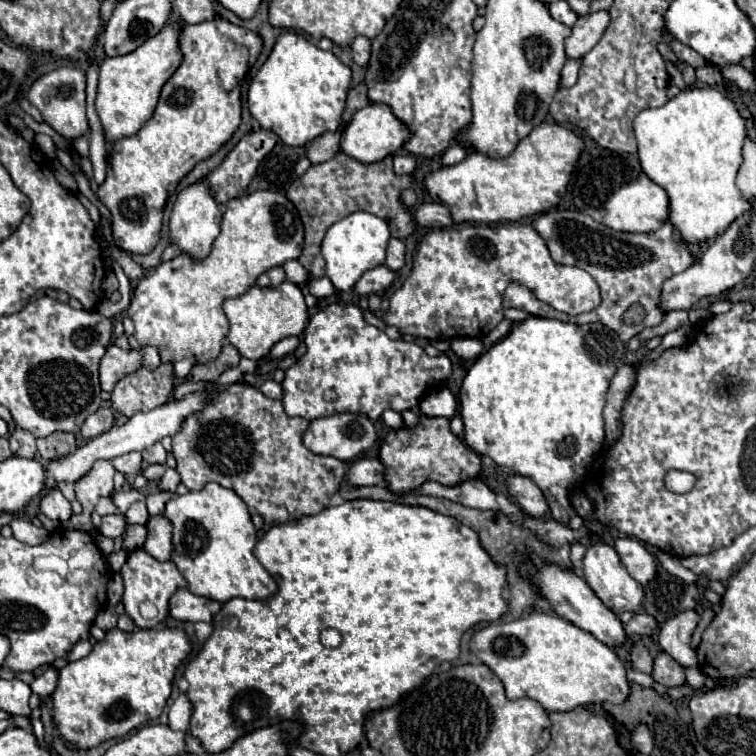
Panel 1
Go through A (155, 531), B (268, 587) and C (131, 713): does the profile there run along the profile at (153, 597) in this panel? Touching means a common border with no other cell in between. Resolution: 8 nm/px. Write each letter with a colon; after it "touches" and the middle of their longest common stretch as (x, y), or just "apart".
A: touches (153, 557)
B: touches (179, 571)
C: touches (148, 629)

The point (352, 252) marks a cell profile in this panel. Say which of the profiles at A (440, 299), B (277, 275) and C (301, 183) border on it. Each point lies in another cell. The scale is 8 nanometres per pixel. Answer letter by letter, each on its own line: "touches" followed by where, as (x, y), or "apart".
A: apart
B: apart
C: touches (345, 217)

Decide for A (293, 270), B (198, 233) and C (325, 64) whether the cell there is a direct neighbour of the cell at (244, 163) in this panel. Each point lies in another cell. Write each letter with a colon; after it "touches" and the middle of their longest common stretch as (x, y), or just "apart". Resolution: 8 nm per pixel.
A: apart
B: touches (212, 194)
C: touches (273, 132)

